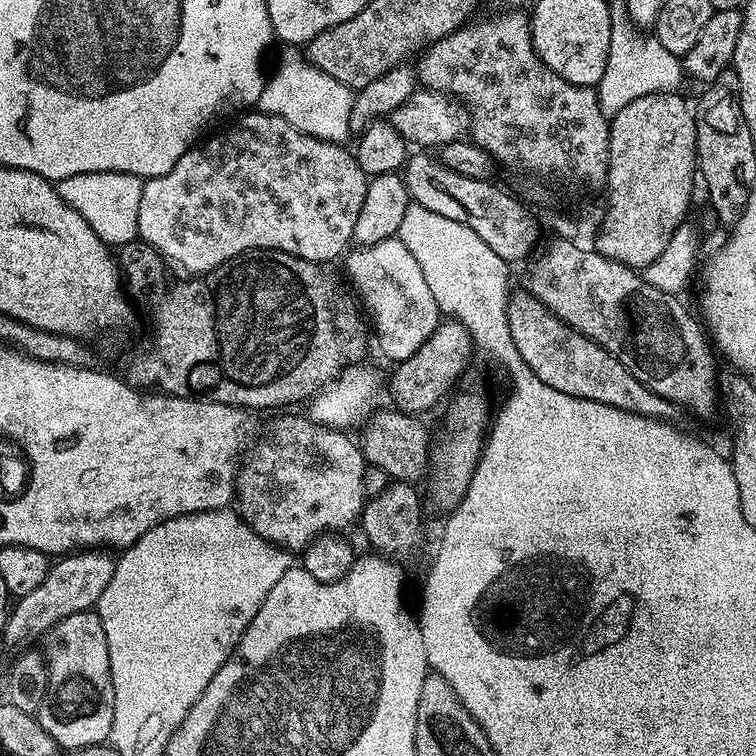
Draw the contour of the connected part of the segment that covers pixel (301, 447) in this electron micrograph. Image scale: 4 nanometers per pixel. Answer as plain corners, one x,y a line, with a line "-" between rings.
302,414
301,416
292,417
290,420
278,421
272,428
272,444
266,445
260,452
260,456
264,460
252,460
248,465
245,463
239,471
235,499
238,504
240,500
238,512
244,523
249,524
268,543
275,544
292,554
299,553
301,550
315,544
325,534
343,533
343,528
350,527
355,520
357,523
364,515
364,505
366,503
366,495
364,496
364,468
366,469
366,461
364,451
361,450
359,443
355,439
351,440
348,436
351,435
347,431
325,428
323,424
316,424
311,418
307,418

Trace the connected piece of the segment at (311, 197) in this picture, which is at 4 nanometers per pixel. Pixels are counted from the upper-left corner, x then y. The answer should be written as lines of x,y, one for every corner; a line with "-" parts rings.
252,110
241,116
244,117
237,124
230,125
225,132
218,133
213,140
206,141
204,145
201,143
199,146
189,148
188,152
182,154
182,158
178,158
176,165
166,174
144,180
142,202
138,202
139,239
143,240
147,247
160,253
165,261
171,262
173,265
175,265
174,263
181,264
188,271
185,273
188,274
208,274
204,272
214,271
219,264
227,265
229,262
243,257
249,250
285,252
291,256
297,256
303,260
313,260
314,263
322,265
332,262
328,260
338,259
340,248
347,249
353,243
354,226
358,222
358,214
362,214
362,202
368,196
370,178
362,170
362,166
358,166
355,155
349,149
347,152
344,144
331,144
328,140
314,138
310,134
300,132
294,126
290,126
290,122
286,122
286,118
271,116
269,112

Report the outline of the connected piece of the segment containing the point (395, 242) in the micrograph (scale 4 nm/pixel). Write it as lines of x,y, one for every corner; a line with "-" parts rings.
399,238
360,246
355,250
357,252
347,253
348,276
352,279
354,292
356,287
358,300
360,295
359,303
366,312
368,307
367,315
375,339
376,336
380,339
381,350
392,362
410,358
431,341
434,330
442,319
440,307
434,302
434,294
430,294
430,286
426,284
426,278
422,278
422,266
418,266
418,258
406,250

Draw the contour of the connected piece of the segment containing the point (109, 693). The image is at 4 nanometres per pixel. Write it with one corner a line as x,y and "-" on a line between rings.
94,610
87,612
79,612
74,614
70,618
65,620
59,620
54,627
48,631
47,636
43,637
42,655
44,661
48,663
48,693
46,698
42,702
40,711
38,713
38,719
42,730
46,730
46,734
50,734
50,738
54,738
54,742
61,748
69,748
69,750
75,750
78,748
95,748
103,745
105,741
111,737
112,727
114,726
114,682
112,681
112,675
110,674
110,646
106,642
106,630
102,628
102,622
100,616

